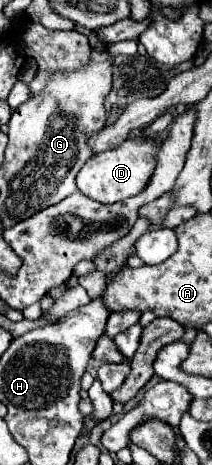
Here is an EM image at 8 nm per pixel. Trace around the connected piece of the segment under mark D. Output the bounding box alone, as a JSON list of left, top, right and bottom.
[77,136,161,204]

